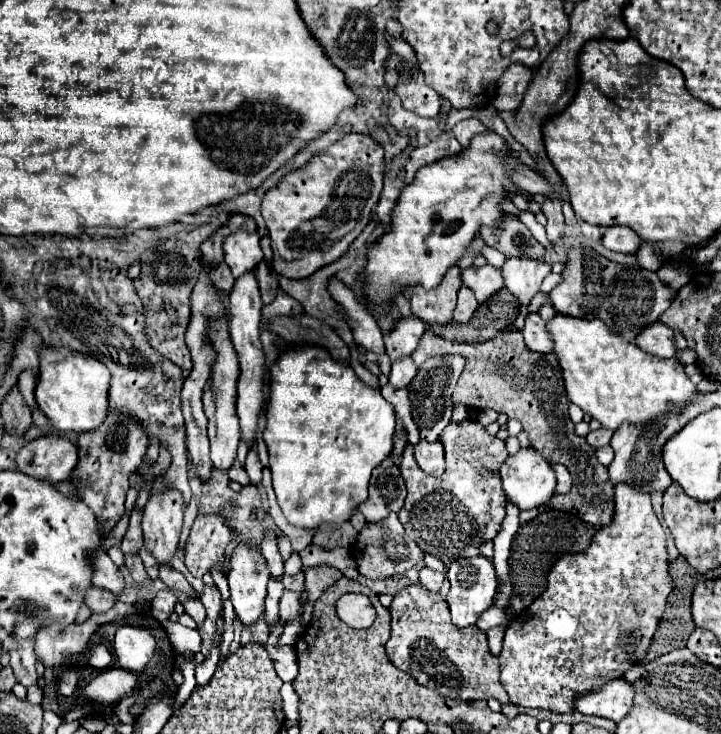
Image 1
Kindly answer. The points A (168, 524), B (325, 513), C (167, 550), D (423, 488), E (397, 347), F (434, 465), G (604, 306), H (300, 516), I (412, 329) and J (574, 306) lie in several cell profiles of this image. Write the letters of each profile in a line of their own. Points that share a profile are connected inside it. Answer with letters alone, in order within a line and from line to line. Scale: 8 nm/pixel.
A C
B H
D
E I
F
G J

